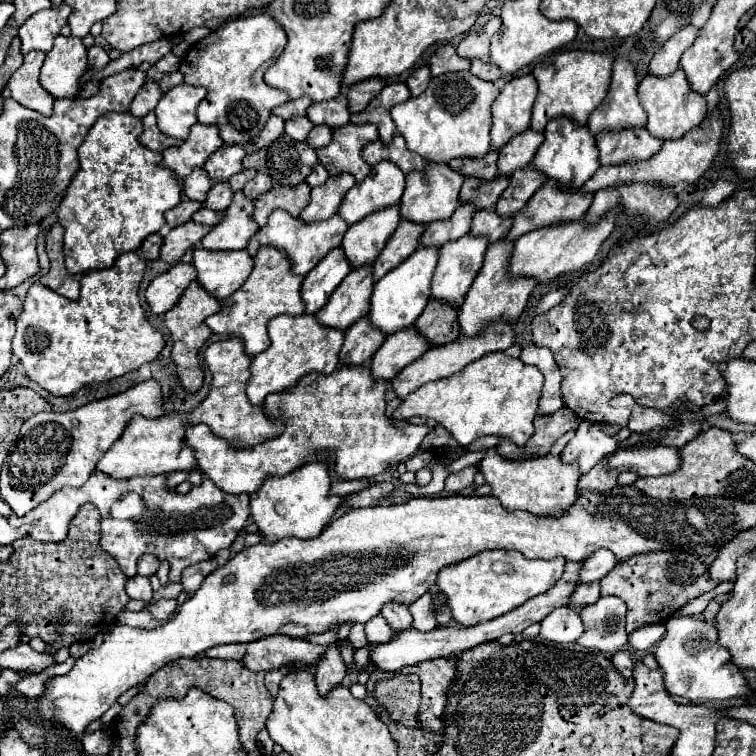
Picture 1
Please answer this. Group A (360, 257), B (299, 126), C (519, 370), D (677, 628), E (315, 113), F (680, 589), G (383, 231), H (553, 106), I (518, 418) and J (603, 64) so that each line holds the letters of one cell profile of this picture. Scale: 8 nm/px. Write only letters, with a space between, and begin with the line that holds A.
A G
B
C I
D
E
F
H J

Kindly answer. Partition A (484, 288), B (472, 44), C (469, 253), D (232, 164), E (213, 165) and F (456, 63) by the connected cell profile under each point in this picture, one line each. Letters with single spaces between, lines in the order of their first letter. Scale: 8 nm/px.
A
B
C
D E
F

